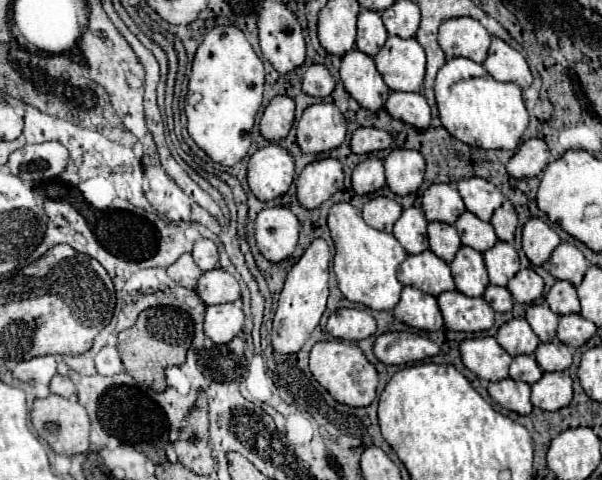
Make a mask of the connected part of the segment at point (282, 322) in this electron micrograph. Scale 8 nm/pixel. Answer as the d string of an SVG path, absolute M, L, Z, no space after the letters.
M317 238L311 242L311 246L305 250L305 254L287 274L285 286L283 286L279 302L277 302L277 312L273 318L273 332L271 332L271 344L277 352L283 352L283 354L299 352L301 346L311 336L311 332L315 330L315 326L319 324L319 320L325 312L327 294L329 294L329 290L327 290L329 260L331 260L331 252L329 252L327 242Z

